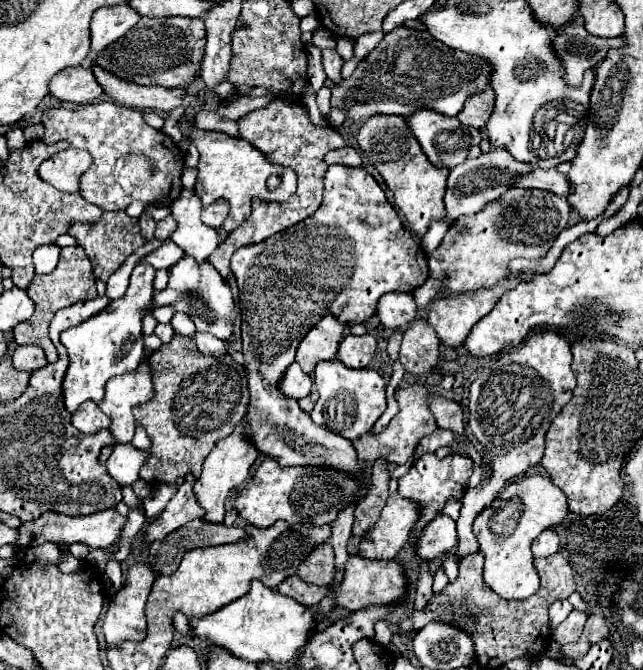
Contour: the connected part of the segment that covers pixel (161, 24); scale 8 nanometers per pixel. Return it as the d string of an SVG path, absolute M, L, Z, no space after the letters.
M142 17L136 27L132 27L114 45L104 49L96 57L96 63L112 71L114 75L134 81L138 85L160 85L166 89L184 89L192 85L200 75L200 65L204 59L204 45L206 45L204 39L206 39L206 27L202 19Z

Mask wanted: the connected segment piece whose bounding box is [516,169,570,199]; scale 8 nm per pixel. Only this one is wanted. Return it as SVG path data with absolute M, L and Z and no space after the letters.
M534 169L530 175L520 177L516 181L516 187L536 187L536 189L546 189L552 191L564 199L568 199L570 185L566 175L558 173L556 169Z

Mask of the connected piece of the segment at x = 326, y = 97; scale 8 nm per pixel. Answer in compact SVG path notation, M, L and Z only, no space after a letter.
M322 87L316 94L316 103L324 117L328 122L328 115L331 110L330 106L331 93L328 93L327 87Z

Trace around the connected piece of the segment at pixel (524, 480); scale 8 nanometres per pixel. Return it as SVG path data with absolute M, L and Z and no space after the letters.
M520 477L498 493L494 503L474 521L474 535L484 553L484 583L504 599L528 599L540 587L540 577L532 565L532 541L566 517L566 495L548 477Z

